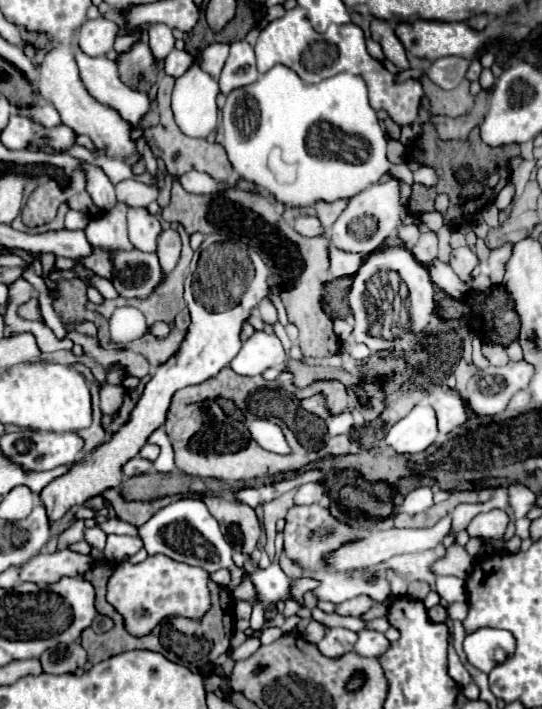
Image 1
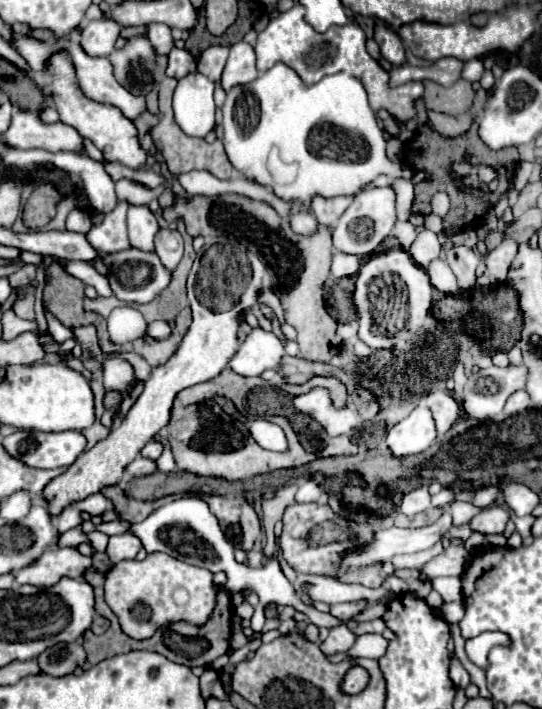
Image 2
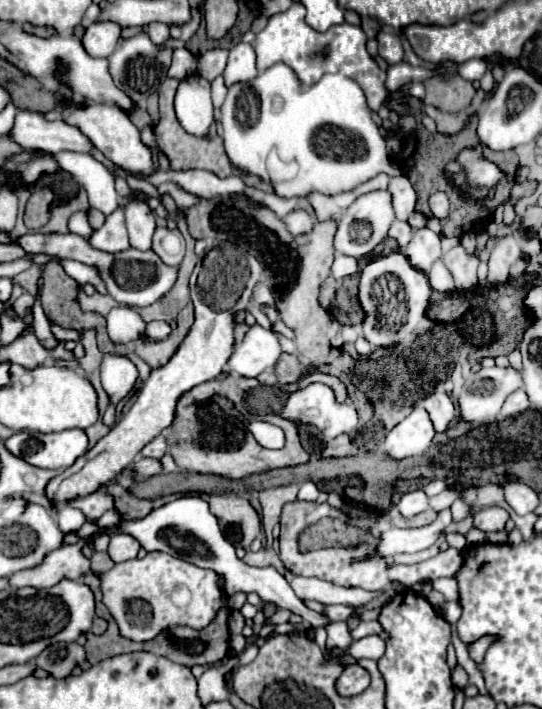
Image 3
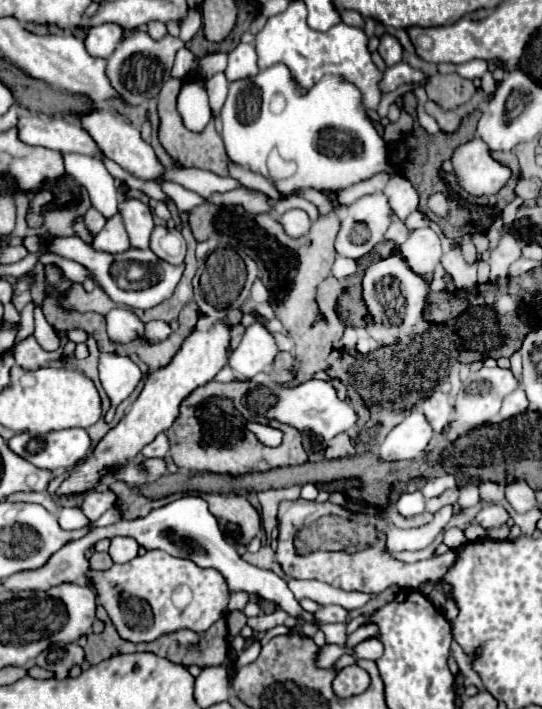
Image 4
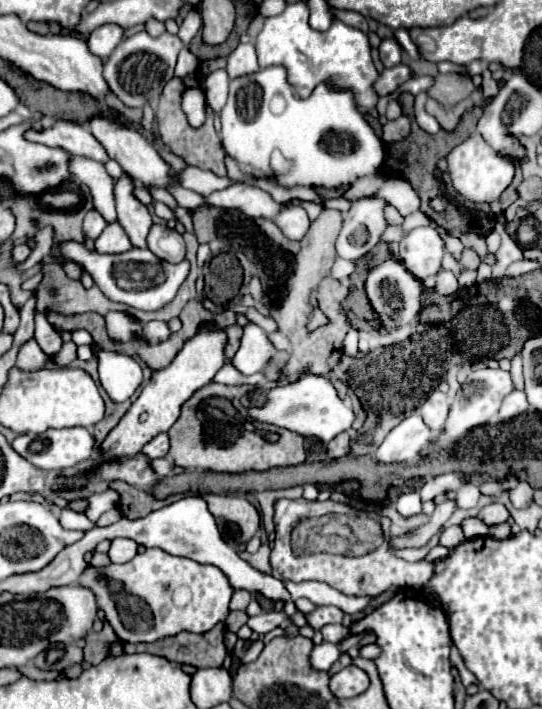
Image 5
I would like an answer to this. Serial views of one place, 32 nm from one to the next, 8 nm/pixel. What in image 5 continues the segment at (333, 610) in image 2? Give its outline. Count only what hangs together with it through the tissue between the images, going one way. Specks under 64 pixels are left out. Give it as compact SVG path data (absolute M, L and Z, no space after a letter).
M320 606L320 608L312 610L310 614L306 614L306 624L312 626L314 630L320 630L326 624L340 624L342 618L344 618L344 614L338 608Z

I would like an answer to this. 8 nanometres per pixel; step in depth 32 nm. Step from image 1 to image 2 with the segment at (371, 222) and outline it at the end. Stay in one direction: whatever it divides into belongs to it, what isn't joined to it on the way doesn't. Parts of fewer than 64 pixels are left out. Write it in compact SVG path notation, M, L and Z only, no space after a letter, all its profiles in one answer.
M390 186L386 188L370 188L360 194L356 194L354 202L346 208L346 212L340 216L340 220L334 226L332 238L334 248L344 254L354 256L368 256L374 252L374 248L390 234L392 226L396 222L396 206L394 206L394 190Z

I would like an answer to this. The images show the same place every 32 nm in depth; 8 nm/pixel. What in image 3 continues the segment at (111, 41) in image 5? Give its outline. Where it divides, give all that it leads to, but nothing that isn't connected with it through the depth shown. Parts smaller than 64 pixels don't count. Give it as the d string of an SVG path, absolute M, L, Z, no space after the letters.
M92 22L84 32L82 44L90 56L108 58L120 40L120 32L122 32L122 28L118 24Z

